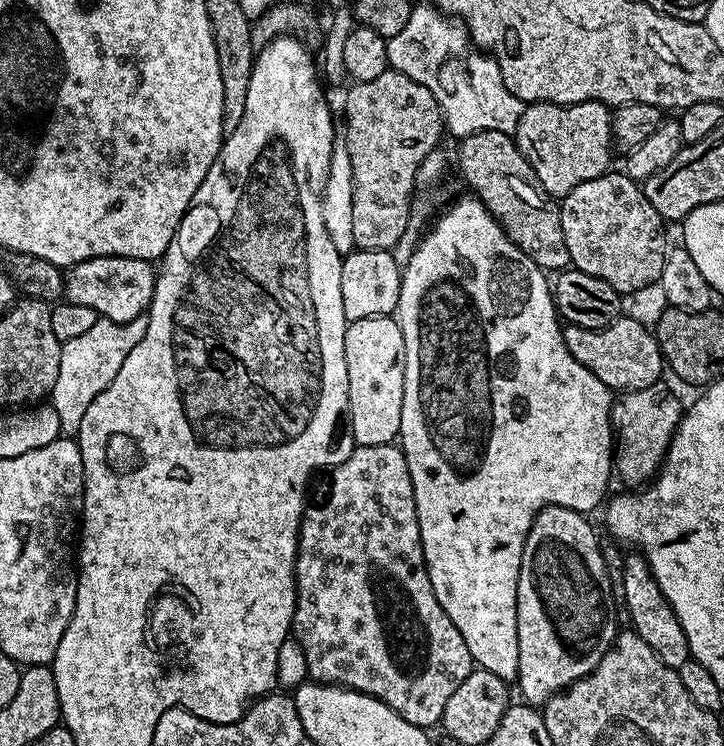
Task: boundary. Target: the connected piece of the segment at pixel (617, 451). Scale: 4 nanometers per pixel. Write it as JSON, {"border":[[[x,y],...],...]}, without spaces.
{"border":[[[664,382],[633,389],[623,396],[621,401],[613,401],[611,408],[613,469],[618,480],[620,478],[626,485],[640,488],[661,469],[669,442],[683,416],[684,404]]]}

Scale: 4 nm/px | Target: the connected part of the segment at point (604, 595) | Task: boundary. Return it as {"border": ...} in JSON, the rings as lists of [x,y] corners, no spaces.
{"border":[[[549,504],[540,511],[530,526],[528,536],[524,539],[524,553],[522,554],[522,566],[518,578],[518,590],[516,591],[516,621],[518,622],[518,674],[515,683],[520,684],[520,692],[525,701],[533,706],[543,706],[552,696],[557,696],[574,682],[578,682],[583,676],[588,676],[602,662],[602,658],[612,647],[612,641],[618,635],[616,628],[616,616],[612,613],[612,588],[614,592],[614,580],[608,577],[608,564],[600,553],[600,540],[596,537],[594,529],[588,525],[589,517],[583,512],[575,512],[562,506]]]}

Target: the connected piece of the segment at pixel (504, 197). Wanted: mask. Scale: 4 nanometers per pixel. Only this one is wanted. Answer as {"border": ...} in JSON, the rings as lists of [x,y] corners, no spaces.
{"border":[[[496,130],[482,131],[465,136],[459,141],[458,168],[460,176],[468,183],[467,191],[482,201],[486,210],[502,226],[504,233],[530,258],[543,268],[545,273],[556,274],[571,265],[570,250],[566,250],[566,242],[562,234],[560,221],[560,204],[546,194],[542,182],[538,182],[538,174],[534,174],[533,167],[526,162],[525,156],[518,150],[515,139],[504,132]]]}

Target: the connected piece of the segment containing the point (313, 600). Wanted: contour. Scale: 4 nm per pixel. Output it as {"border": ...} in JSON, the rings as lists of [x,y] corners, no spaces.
{"border":[[[395,443],[353,447],[350,458],[331,469],[330,476],[332,481],[328,484],[328,501],[304,509],[296,556],[296,609],[292,619],[292,632],[306,654],[308,675],[318,684],[338,684],[341,688],[352,688],[355,692],[364,692],[367,696],[378,698],[386,706],[390,706],[390,710],[406,718],[406,722],[425,730],[431,729],[431,724],[439,725],[443,721],[450,694],[454,694],[454,690],[458,690],[458,686],[462,686],[464,679],[472,673],[474,661],[470,650],[466,650],[466,642],[462,642],[462,634],[458,634],[458,626],[450,622],[446,610],[442,610],[434,594],[434,586],[430,586],[428,568],[424,565],[422,538],[418,530],[414,486],[404,449]]]}

